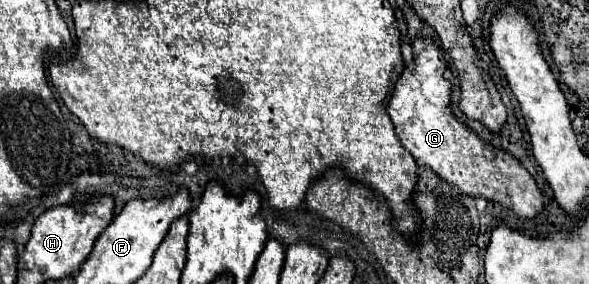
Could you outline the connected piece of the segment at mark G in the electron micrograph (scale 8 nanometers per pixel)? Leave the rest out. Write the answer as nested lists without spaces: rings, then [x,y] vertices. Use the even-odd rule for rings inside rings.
[[[415,39],[413,61],[395,83],[387,113],[395,125],[395,133],[417,163],[429,165],[439,177],[455,185],[467,195],[483,195],[505,205],[519,217],[531,219],[543,209],[543,195],[531,173],[503,149],[493,149],[473,129],[461,123],[451,111],[451,81],[445,79],[447,59],[431,39]]]

